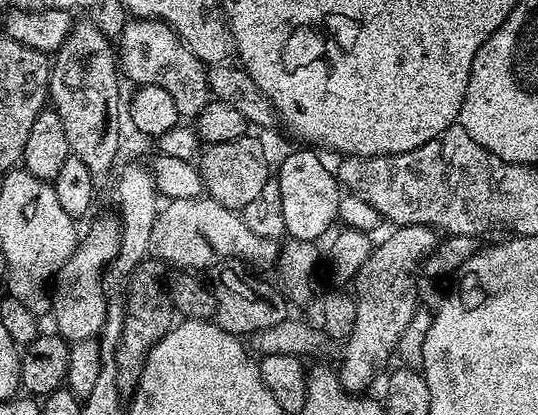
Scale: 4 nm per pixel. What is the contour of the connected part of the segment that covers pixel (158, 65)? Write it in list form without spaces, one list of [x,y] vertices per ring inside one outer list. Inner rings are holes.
[[[130,19],[119,38],[120,44],[119,68],[126,81],[134,80],[132,83],[137,86],[163,86],[175,101],[175,110],[181,118],[196,118],[208,106],[211,93],[206,65],[162,20]]]

